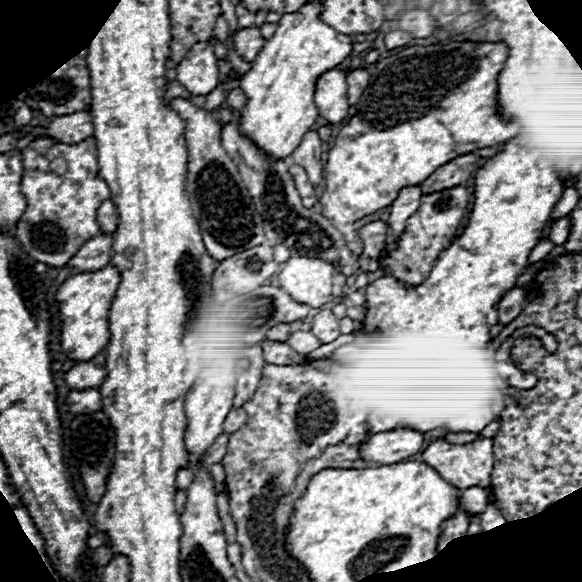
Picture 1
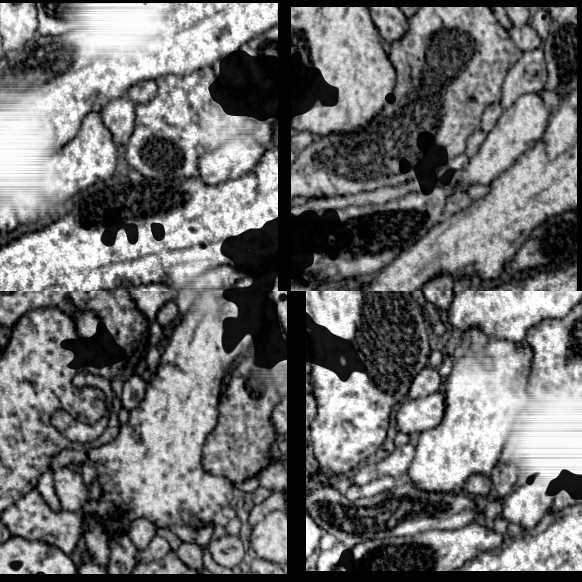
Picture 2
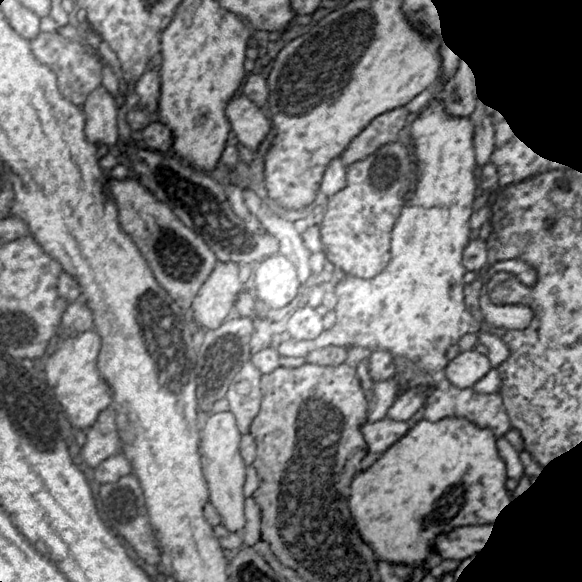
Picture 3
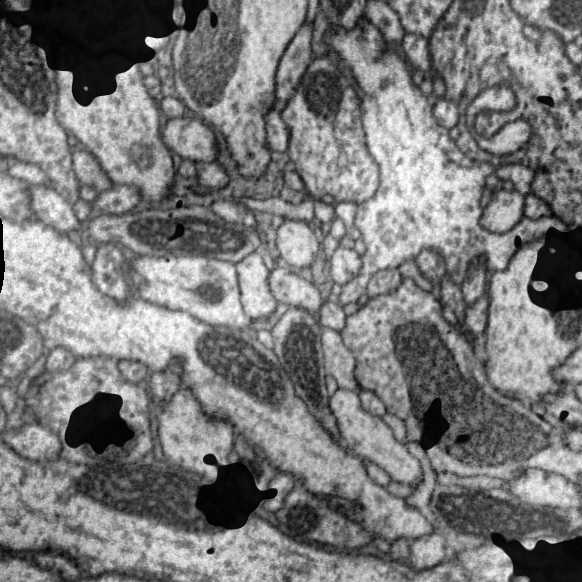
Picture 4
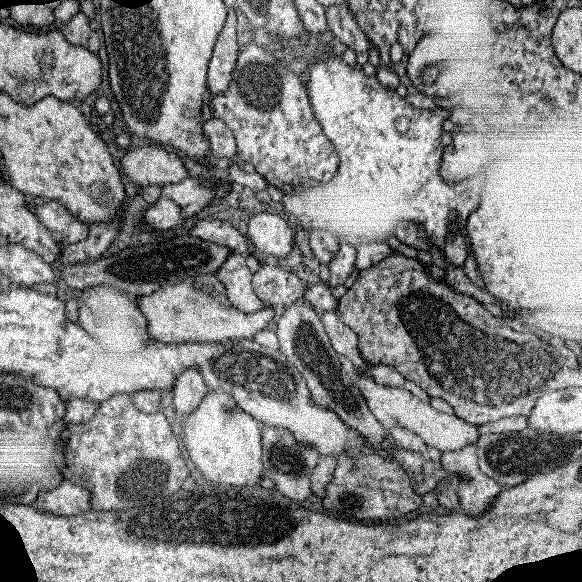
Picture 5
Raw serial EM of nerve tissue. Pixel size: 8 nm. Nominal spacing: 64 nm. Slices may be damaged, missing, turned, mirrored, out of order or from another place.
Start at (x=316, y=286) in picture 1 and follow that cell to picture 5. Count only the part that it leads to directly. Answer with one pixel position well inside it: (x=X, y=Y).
(x=267, y=232)

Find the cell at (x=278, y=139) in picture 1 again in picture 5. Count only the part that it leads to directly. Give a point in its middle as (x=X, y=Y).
(x=49, y=151)

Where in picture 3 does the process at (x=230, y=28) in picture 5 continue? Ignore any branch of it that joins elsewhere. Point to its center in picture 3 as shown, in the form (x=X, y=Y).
(x=383, y=128)

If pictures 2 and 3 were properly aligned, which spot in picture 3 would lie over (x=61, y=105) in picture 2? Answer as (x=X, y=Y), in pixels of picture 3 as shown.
(x=124, y=350)

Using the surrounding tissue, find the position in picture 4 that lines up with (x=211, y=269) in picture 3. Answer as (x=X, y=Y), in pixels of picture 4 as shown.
(x=239, y=277)

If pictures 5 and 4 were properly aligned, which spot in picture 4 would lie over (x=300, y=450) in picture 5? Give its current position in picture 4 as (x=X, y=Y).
(x=266, y=453)

